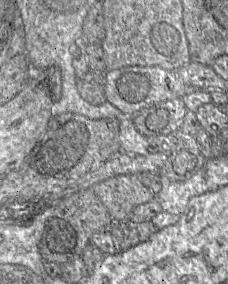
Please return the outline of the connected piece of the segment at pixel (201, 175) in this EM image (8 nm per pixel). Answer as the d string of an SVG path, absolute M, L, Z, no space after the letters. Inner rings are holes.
M205 164L193 176L184 181L172 181L161 178L161 190L156 194L162 210L174 215L181 215L189 200L207 192Z

